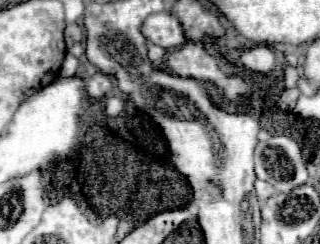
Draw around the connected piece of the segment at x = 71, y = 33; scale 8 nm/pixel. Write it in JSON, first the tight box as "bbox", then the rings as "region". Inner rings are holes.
{"bbox":[65,24,83,48],"region":[[[71,24],[71,26],[67,26],[67,28],[65,28],[65,40],[67,40],[67,48],[71,48],[75,42],[81,42],[81,38],[83,38],[83,30],[81,30],[81,26]]]}

